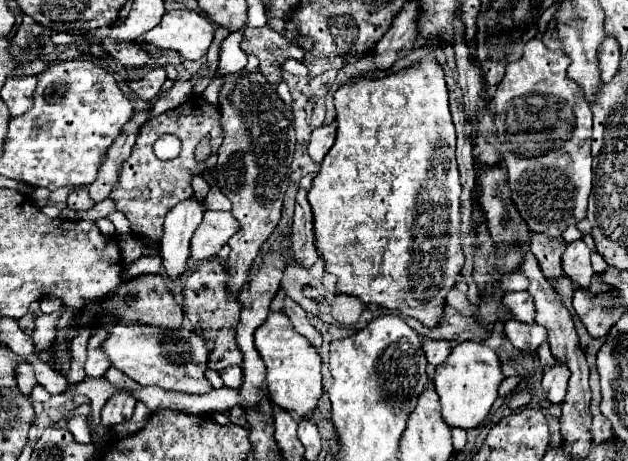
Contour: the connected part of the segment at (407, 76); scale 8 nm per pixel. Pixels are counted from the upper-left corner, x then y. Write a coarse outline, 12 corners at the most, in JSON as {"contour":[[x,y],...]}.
{"contour":[[434,49],[334,93],[338,293],[434,327],[464,265]]}

